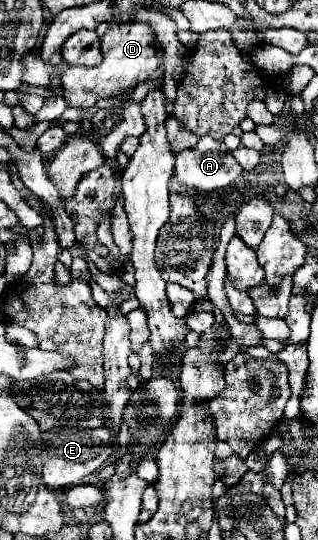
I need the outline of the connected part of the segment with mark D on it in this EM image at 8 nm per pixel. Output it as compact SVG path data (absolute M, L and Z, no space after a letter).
M129 23L127 27L111 27L101 39L101 53L103 53L101 65L91 67L91 69L69 67L61 75L63 97L67 101L67 107L91 109L101 99L115 97L115 95L127 95L135 85L145 83L149 75L155 73L159 67L155 59L153 43L155 43L155 33L149 25Z

